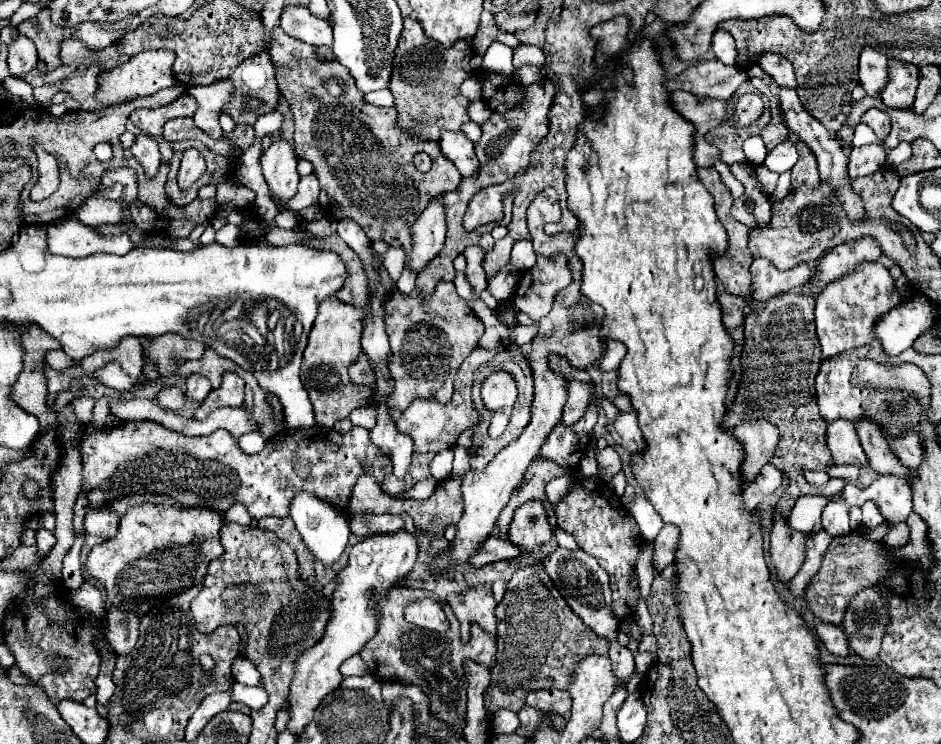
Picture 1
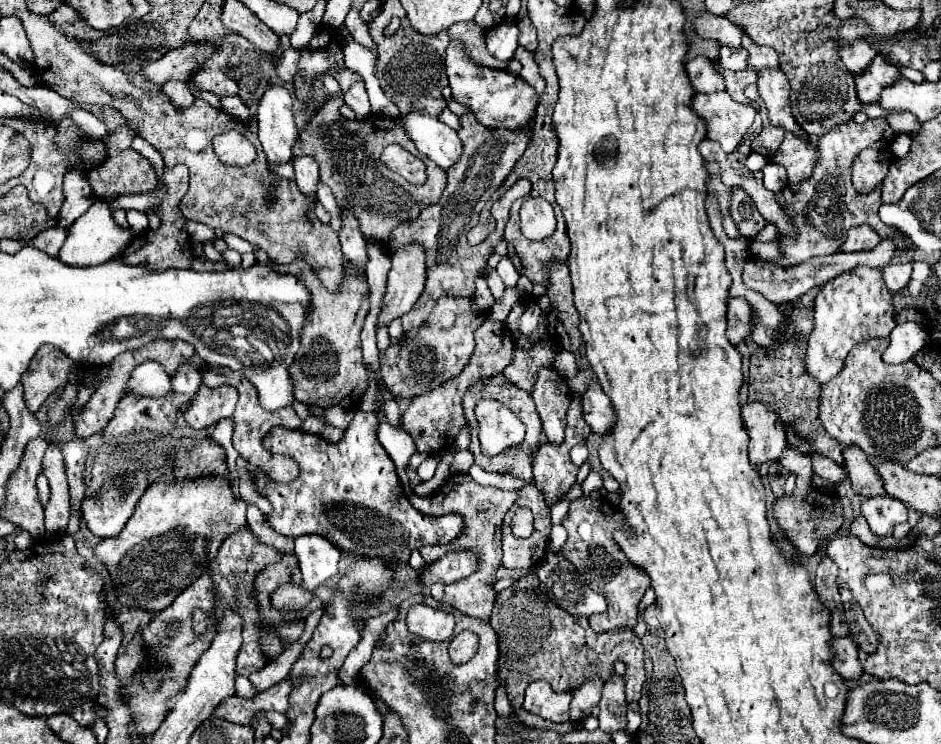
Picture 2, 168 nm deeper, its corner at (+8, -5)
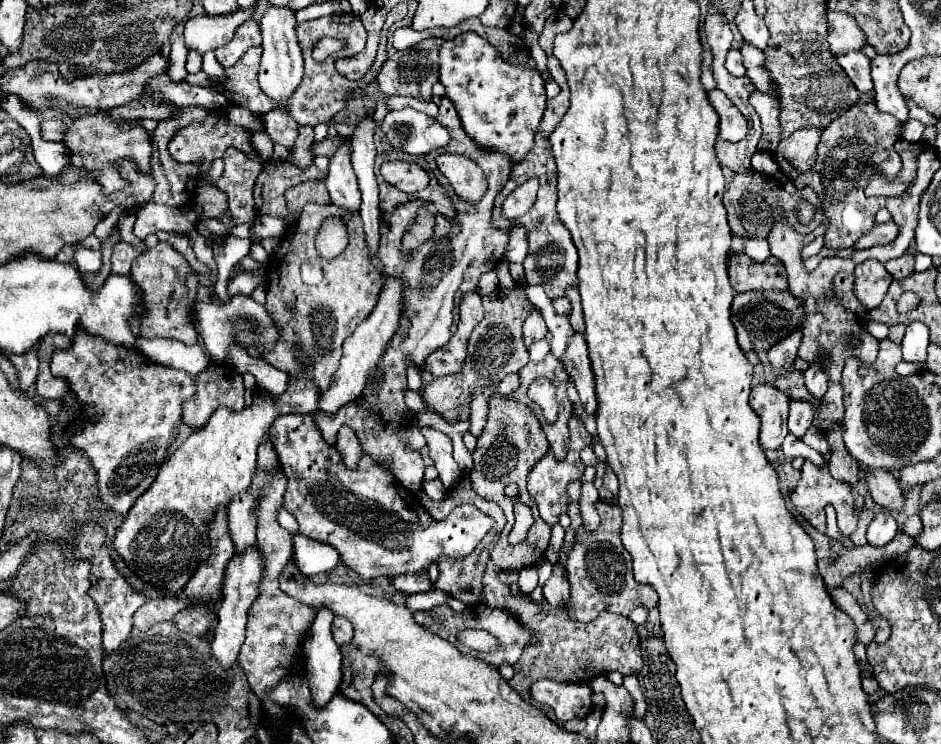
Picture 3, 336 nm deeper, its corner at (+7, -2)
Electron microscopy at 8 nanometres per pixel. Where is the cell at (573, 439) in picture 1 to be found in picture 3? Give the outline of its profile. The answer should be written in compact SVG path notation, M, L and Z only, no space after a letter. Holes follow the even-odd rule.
M571 416L569 420L569 432L571 432L571 440L569 440L569 452L567 452L567 458L565 460L557 460L553 456L553 452L547 452L541 462L535 464L535 468L531 470L529 474L529 480L527 480L527 490L529 494L533 496L533 500L537 502L537 508L539 508L539 516L549 522L551 526L559 522L559 516L567 512L567 494L565 494L565 486L571 482L571 480L579 480L583 476L583 470L585 470L585 464L579 460L579 450L583 446L589 446L591 444L591 436L589 432L585 430L583 426L583 420L579 416Z

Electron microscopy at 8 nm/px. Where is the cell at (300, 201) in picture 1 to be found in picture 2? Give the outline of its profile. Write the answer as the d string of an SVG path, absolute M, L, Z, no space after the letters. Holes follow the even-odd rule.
M294 157L292 161L294 167L294 177L298 183L298 189L302 189L304 195L314 195L316 193L316 183L318 183L318 163L310 157Z

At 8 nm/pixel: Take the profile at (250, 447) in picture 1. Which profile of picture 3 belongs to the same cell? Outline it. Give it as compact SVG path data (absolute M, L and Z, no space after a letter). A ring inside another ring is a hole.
M281 508L281 510L277 512L277 522L279 522L283 528L287 528L291 534L297 532L297 522L295 522L295 518L293 518L285 508Z

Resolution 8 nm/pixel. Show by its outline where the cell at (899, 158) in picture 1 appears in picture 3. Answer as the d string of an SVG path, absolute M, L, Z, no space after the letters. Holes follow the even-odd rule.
M907 120L907 124L901 130L901 138L907 142L919 142L921 134L925 130L925 124L919 120Z

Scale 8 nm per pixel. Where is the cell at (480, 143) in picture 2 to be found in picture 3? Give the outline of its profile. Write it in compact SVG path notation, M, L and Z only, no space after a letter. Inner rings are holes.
M443 96L441 104L439 104L439 122L443 122L443 126L447 126L449 134L451 134L451 142L447 146L447 152L457 152L457 154L465 154L469 156L473 162L477 162L477 166L483 170L489 188L485 192L485 196L479 202L469 204L467 200L461 200L453 186L447 182L447 178L443 174L439 174L437 164L433 154L427 156L429 162L433 162L433 170L437 180L441 182L441 186L447 190L457 216L447 220L441 214L435 214L435 230L433 236L421 246L417 248L413 254L405 256L401 250L401 240L407 232L407 228L415 222L417 212L413 208L409 208L411 204L399 206L391 218L383 218L381 226L383 226L383 238L379 242L379 258L383 258L383 274L391 276L391 274L403 274L403 278L407 278L407 304L403 304L403 314L399 320L399 328L395 332L395 336L391 338L389 348L385 350L379 368L383 370L383 386L379 390L379 394L375 394L375 398L359 398L347 406L343 406L343 410L339 410L337 414L333 414L331 418L317 418L317 412L313 414L315 424L319 426L323 438L329 444L335 444L335 434L337 430L347 424L351 428L355 428L357 436L361 438L361 446L363 450L367 450L373 458L377 458L379 462L387 462L391 464L395 478L407 486L409 490L417 490L423 482L423 470L425 464L421 460L419 452L407 452L403 450L403 430L409 426L409 422L399 414L403 412L407 406L403 402L403 392L407 386L407 378L405 378L405 368L407 368L407 360L413 360L419 368L423 366L425 358L437 350L439 346L443 346L449 338L451 338L451 322L453 322L453 304L455 304L455 292L459 290L461 282L463 282L463 274L469 266L479 264L479 270L485 268L495 268L503 256L505 256L505 246L509 242L509 234L505 230L499 230L495 226L489 224L491 220L491 208L493 208L493 200L499 194L499 190L503 188L503 184L509 180L509 172L511 172L511 158L505 156L505 152L499 150L491 150L491 148L481 148L477 142L473 142L473 138L467 136L467 132L463 130L463 124L459 120L459 114L453 106L453 102Z

